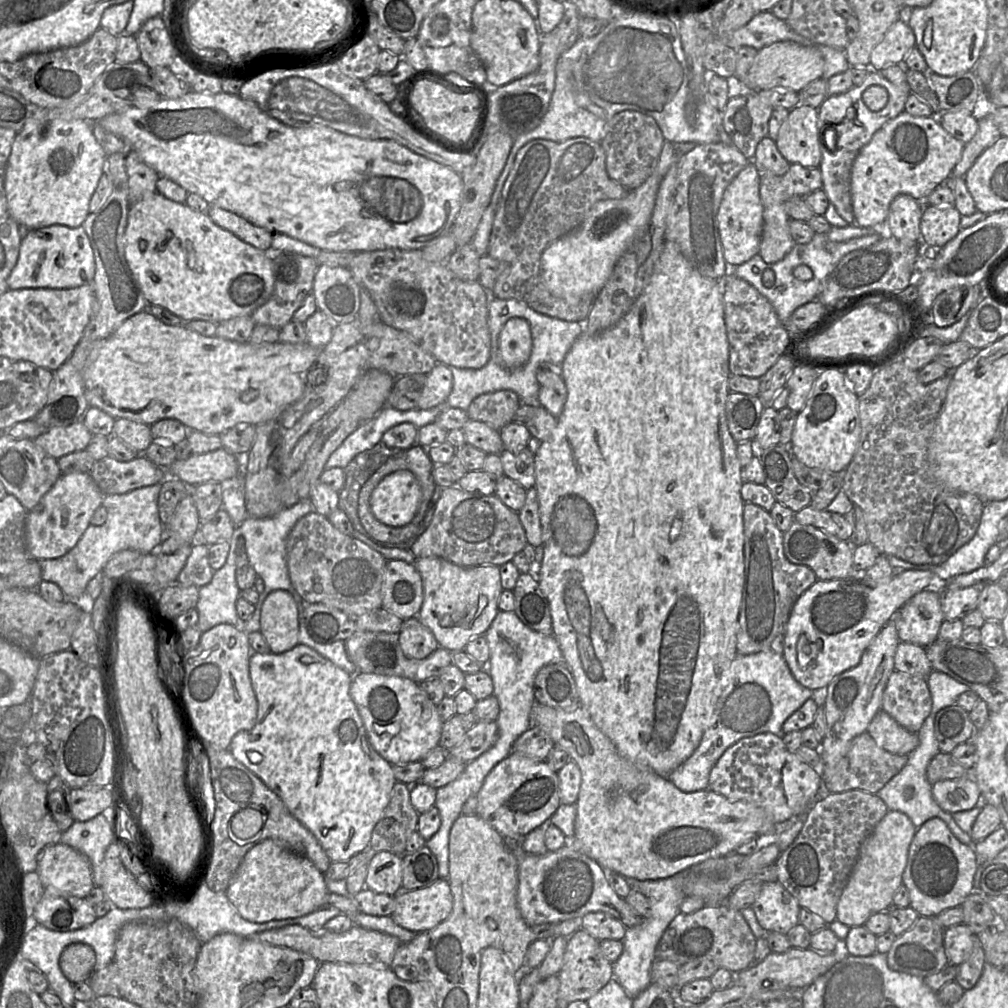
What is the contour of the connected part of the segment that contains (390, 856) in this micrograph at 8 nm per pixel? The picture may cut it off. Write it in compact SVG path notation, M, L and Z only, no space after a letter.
M388 851L371 853L365 888L395 896L400 891L404 891L402 890L402 878L402 856Z

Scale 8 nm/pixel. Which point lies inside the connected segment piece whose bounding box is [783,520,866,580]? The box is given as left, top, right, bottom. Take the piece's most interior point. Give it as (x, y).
(829, 557)

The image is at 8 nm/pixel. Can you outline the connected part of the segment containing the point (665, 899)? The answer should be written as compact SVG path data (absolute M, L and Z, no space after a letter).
M677 873L671 877L659 880L636 880L625 878L633 890L646 896L650 903L650 916L634 927L626 928L623 942L623 951L613 963L613 977L624 989L626 995L634 999L651 983L651 968L656 960L656 948L664 931L675 916L680 913L680 905L685 899L683 892L684 875Z

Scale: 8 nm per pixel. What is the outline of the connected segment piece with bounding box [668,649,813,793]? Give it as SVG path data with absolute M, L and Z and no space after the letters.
M771 649L748 655L737 652L729 672L729 684L715 704L710 725L705 730L699 746L684 763L668 775L668 779L685 793L708 789L712 768L730 746L743 738L753 737L761 733L768 732L783 736L782 726L784 722L812 697L813 691L795 679L782 655Z

